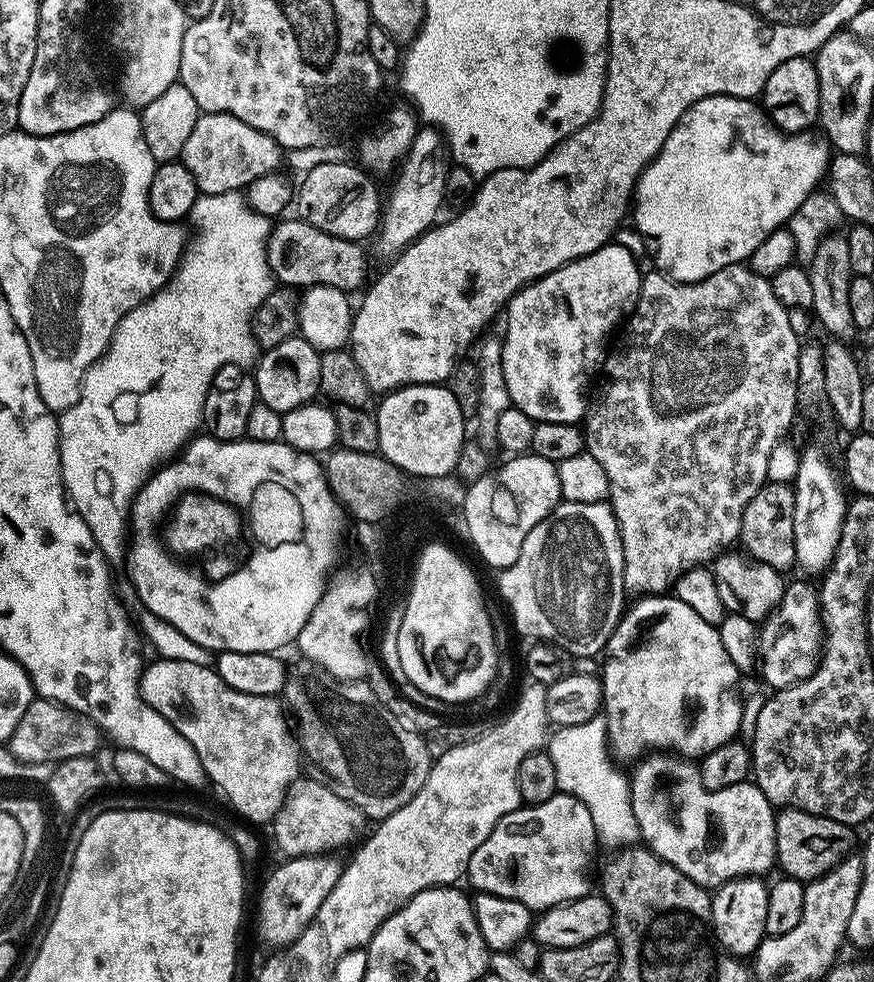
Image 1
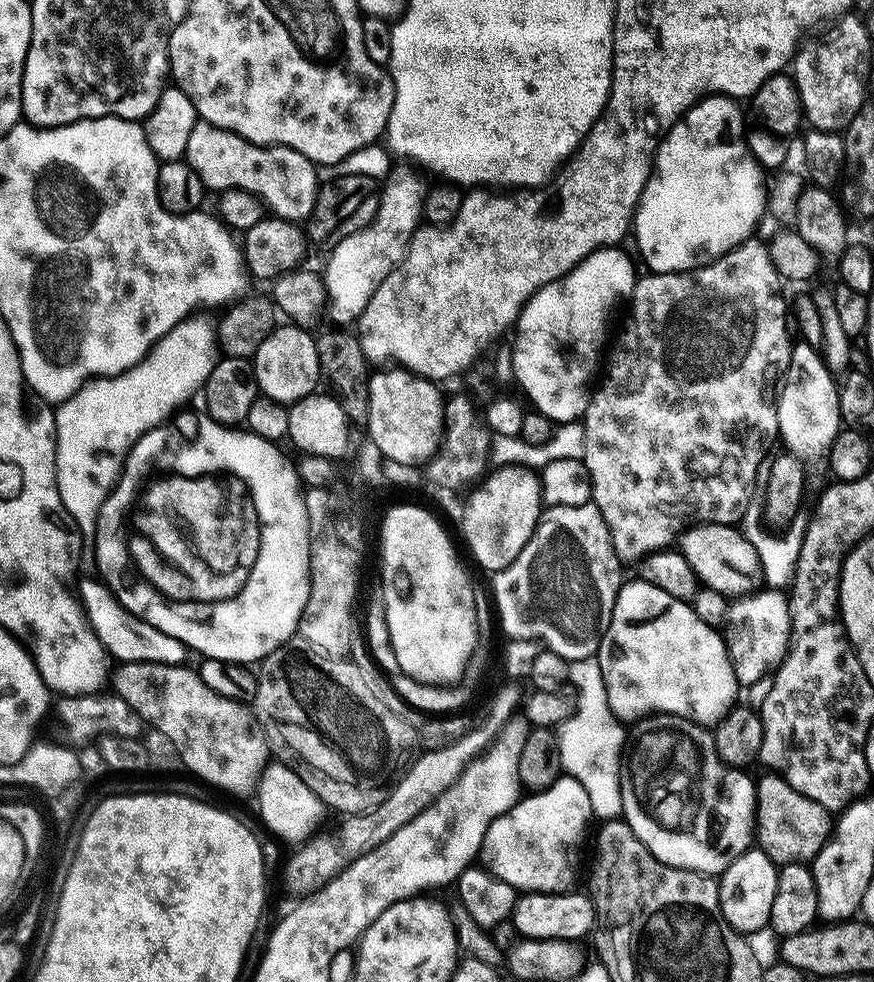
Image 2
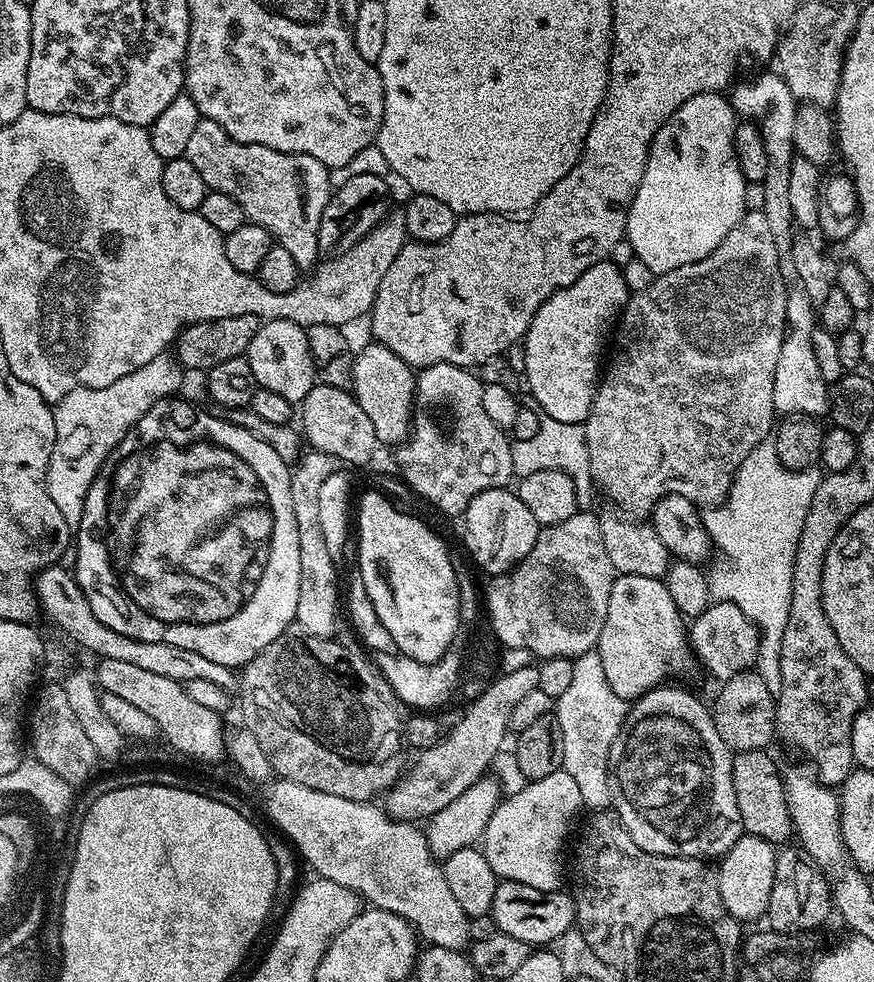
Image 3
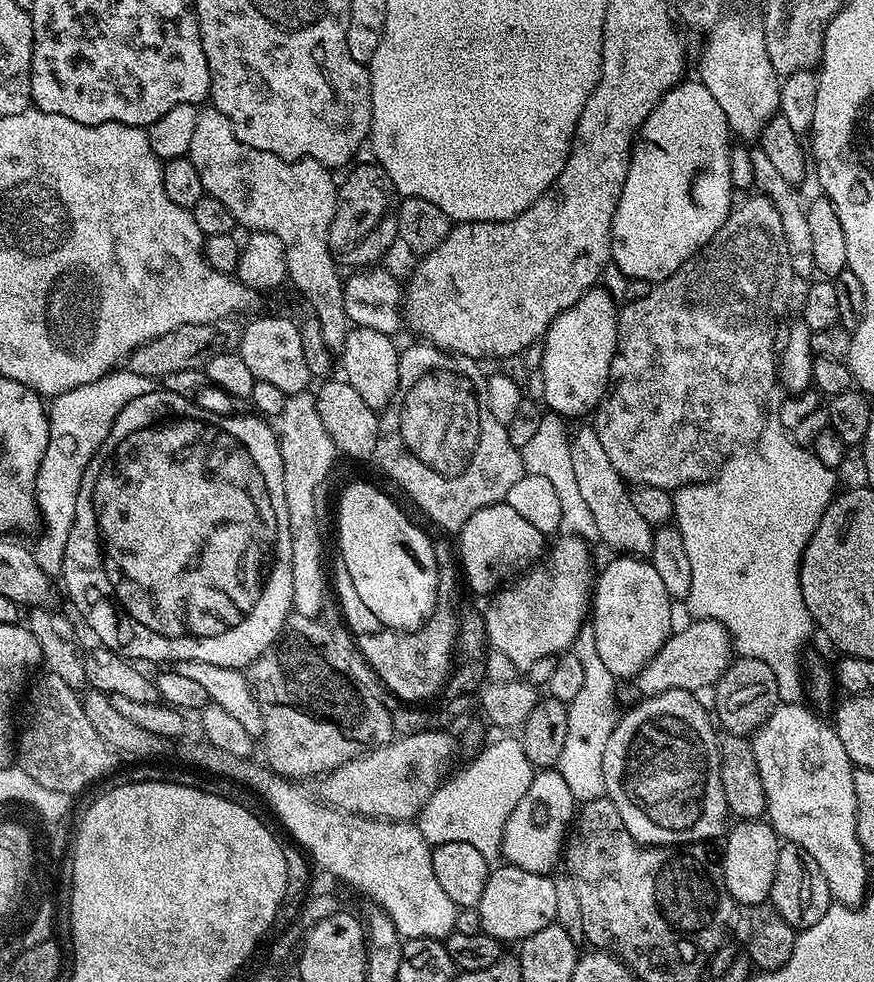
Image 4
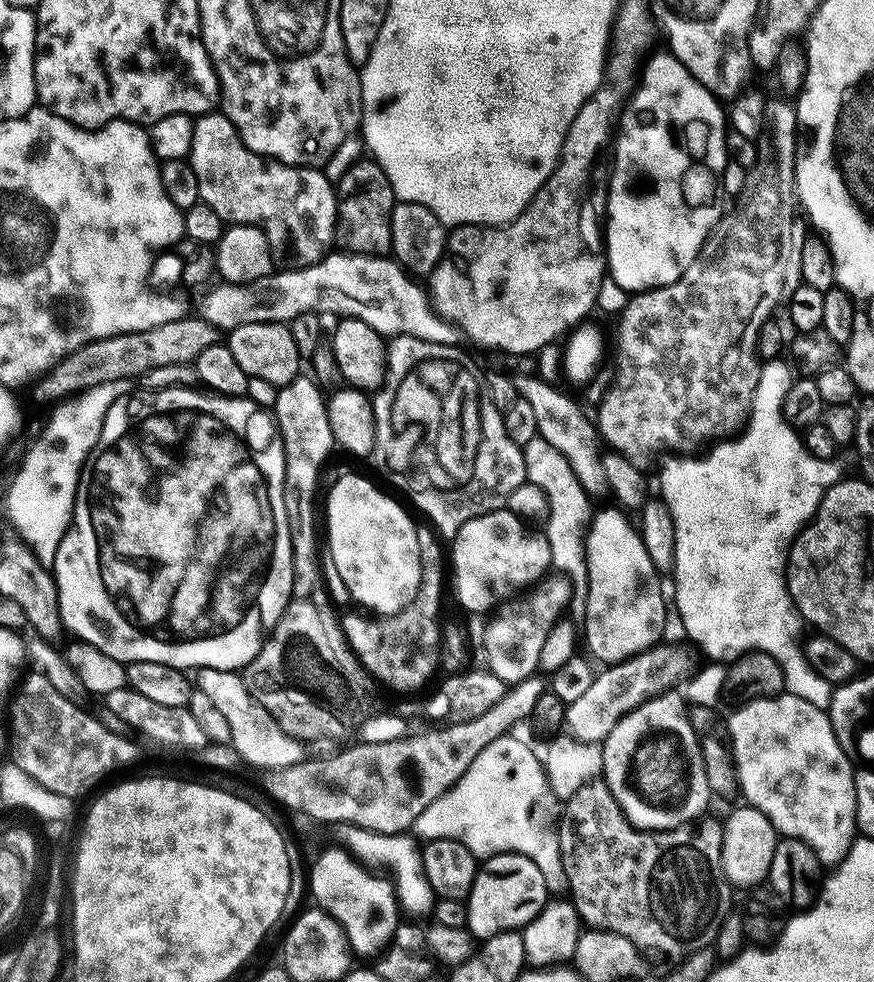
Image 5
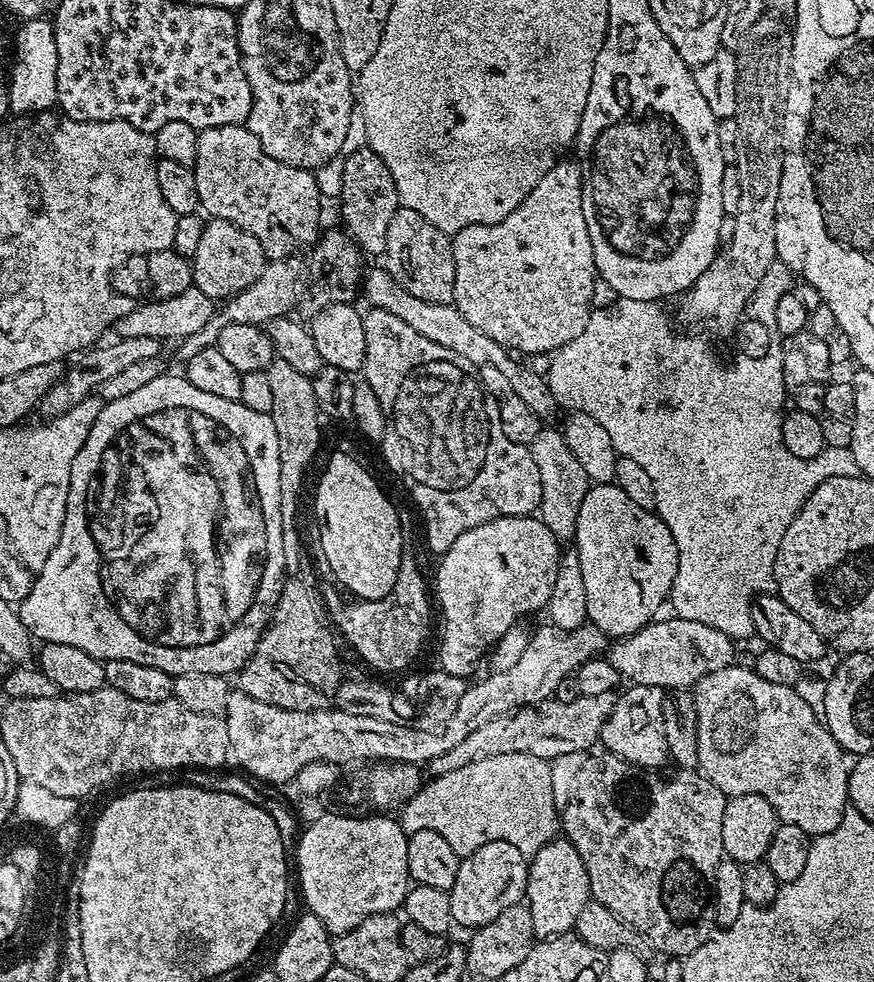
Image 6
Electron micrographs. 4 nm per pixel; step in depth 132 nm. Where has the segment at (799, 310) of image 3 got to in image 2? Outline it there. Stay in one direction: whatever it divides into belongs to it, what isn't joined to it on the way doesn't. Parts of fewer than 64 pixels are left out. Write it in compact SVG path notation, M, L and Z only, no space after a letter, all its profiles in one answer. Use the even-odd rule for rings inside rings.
M796 342L792 345L790 366L784 372L784 379L778 389L776 409L778 410L779 439L791 455L812 466L821 460L827 461L834 438L842 431L840 419L840 390L837 377L824 364L823 355L816 352L811 343Z

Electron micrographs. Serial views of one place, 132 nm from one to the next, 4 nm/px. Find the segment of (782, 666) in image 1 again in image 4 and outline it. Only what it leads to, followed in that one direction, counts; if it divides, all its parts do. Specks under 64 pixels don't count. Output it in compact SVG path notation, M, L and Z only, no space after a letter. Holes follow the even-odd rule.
M696 618L684 629L673 631L665 640L658 654L634 677L637 697L647 698L681 688L699 693L699 688L711 689L734 659L732 638L728 629L716 620Z

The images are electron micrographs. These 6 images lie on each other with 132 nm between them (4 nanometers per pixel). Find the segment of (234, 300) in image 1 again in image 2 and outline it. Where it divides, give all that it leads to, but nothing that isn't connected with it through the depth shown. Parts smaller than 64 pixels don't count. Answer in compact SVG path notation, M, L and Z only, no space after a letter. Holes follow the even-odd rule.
M189 318L174 325L133 368L127 368L116 376L101 376L89 380L69 400L63 400L55 409L56 485L60 491L62 506L66 506L70 518L76 524L81 541L95 541L100 511L124 471L124 459L134 442L138 442L142 434L154 430L165 420L172 419L187 405L184 403L195 392L197 395L203 389L206 378L210 378L210 370L218 359L218 332L217 329L216 332L212 329L210 321L196 319Z

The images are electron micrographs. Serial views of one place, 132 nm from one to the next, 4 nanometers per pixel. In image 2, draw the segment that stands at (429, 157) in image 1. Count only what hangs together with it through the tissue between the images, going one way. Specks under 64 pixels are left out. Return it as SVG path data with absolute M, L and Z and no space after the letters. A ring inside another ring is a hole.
M397 163L383 181L376 217L362 230L331 245L332 257L328 265L322 268L322 275L328 287L330 316L340 323L337 325L348 326L351 320L352 323L359 321L362 310L366 310L366 302L374 298L374 290L382 286L386 274L400 265L412 235L421 227L424 196L428 193L429 185L424 184L423 178L415 170L411 163Z

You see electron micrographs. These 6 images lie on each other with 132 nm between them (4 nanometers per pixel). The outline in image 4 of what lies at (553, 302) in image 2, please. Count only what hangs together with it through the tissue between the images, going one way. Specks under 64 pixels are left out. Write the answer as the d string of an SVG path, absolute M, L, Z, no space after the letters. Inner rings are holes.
M593 286L564 312L559 312L542 337L544 353L540 356L540 376L544 379L543 403L560 416L584 416L595 413L604 393L608 391L608 375L612 358L616 355L616 321L618 304L603 286Z

